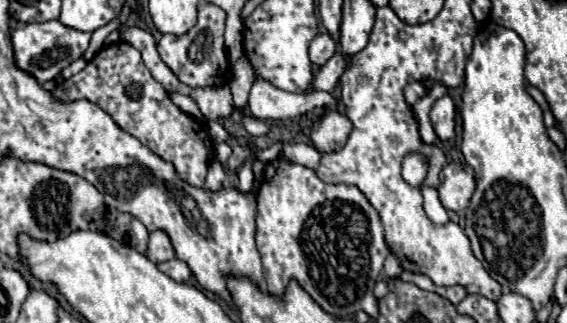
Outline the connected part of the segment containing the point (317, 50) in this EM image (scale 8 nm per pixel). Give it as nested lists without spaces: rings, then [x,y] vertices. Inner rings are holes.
[[[318,34],[310,44],[310,62],[314,66],[324,66],[334,52],[336,52],[336,42],[330,38],[330,34]]]

